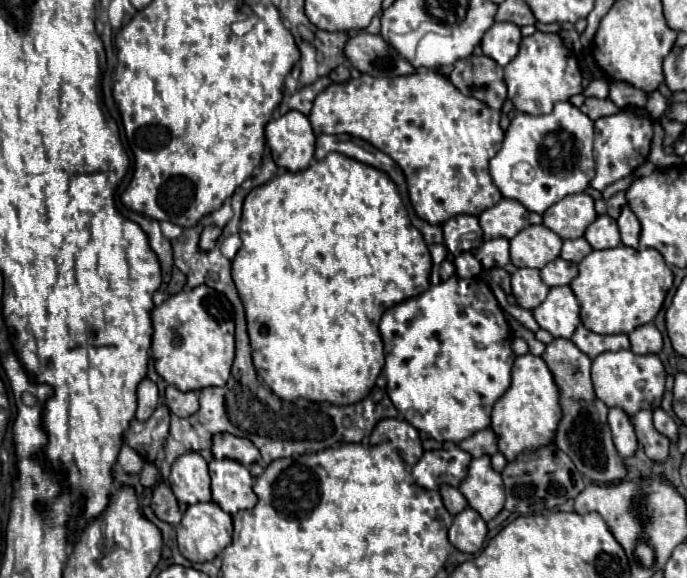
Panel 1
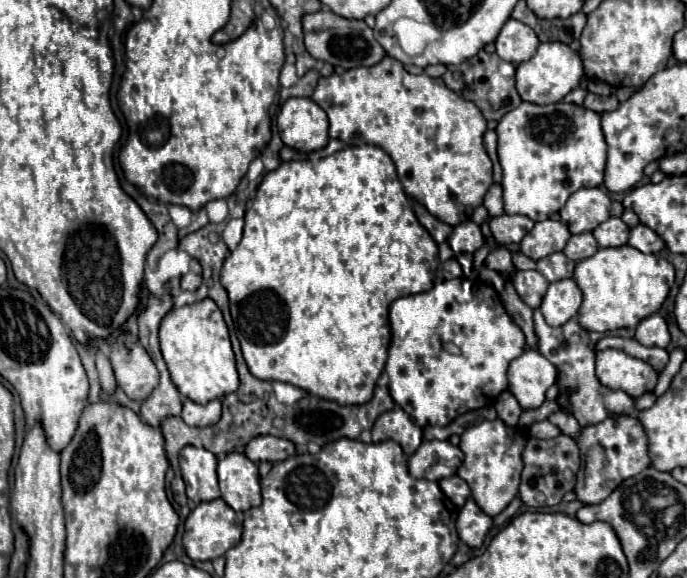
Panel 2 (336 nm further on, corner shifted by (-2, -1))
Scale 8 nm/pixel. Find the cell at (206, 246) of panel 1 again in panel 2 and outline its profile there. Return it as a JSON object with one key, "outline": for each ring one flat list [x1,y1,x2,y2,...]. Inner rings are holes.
{"outline":[[193,259,193,261,191,261,189,273,181,277,181,289,193,293,193,291,199,289,199,285,201,285,201,265]]}

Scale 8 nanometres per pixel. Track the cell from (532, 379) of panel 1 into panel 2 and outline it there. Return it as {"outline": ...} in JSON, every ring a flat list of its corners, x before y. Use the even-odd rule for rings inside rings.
{"outline":[[527,347,525,353,519,355,517,359,513,359,511,365,509,365,509,391,515,395,515,399,519,401,519,405,525,411,537,409,537,407,543,405,545,393,555,383,555,377,557,377,557,369,543,355,539,355,537,349]]}

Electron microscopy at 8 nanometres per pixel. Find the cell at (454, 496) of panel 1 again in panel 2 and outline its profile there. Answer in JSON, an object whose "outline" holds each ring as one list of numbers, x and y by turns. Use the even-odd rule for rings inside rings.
{"outline":[[451,475,451,477,447,477,447,479,441,479,441,481,439,481,439,487,441,487,441,491,443,491,457,507,463,507,463,503,465,503,467,497,471,495,469,485,467,485,463,479,459,479,457,475]]}

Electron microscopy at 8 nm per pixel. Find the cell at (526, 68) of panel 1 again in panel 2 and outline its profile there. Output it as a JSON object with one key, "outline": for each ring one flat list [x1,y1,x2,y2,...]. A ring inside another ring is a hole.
{"outline":[[541,43,535,57,517,65,517,91,523,101,549,105,561,101,571,89,579,87,583,77,583,65,579,53,565,43]]}

